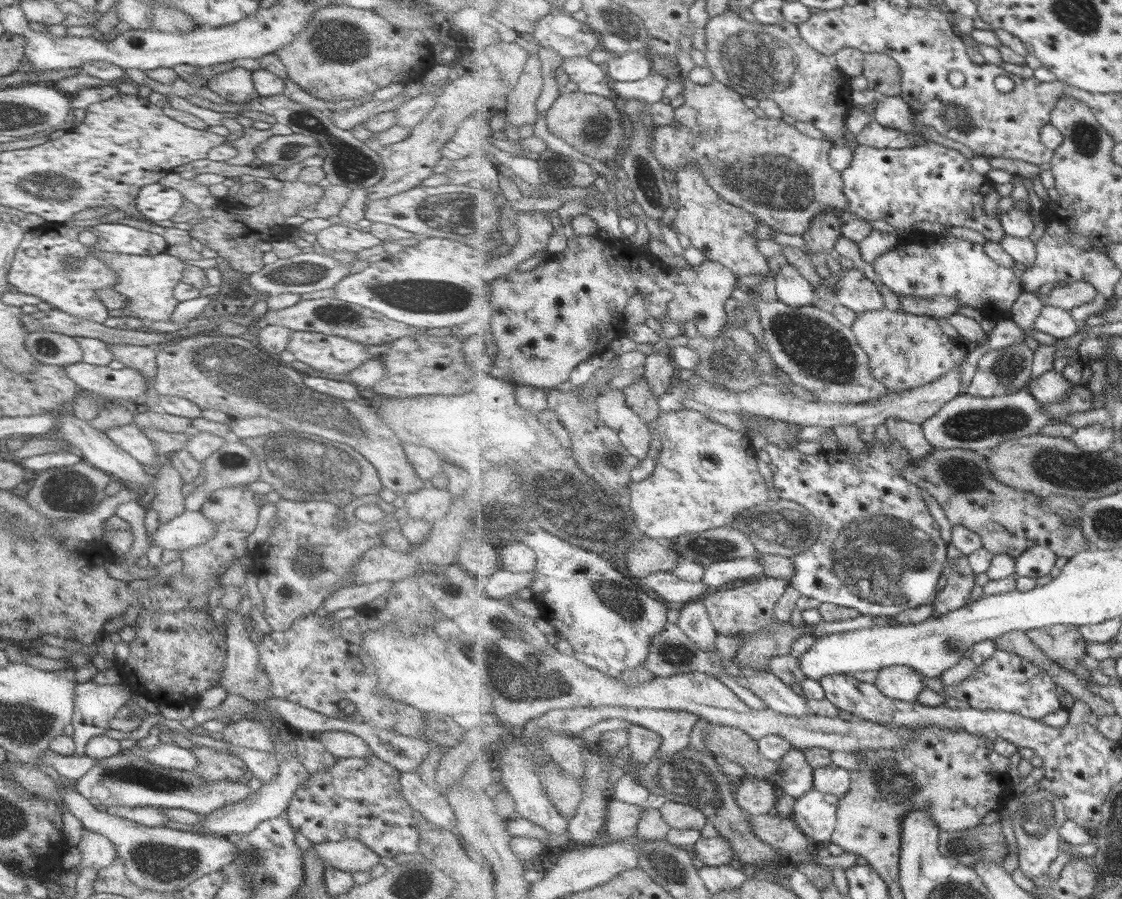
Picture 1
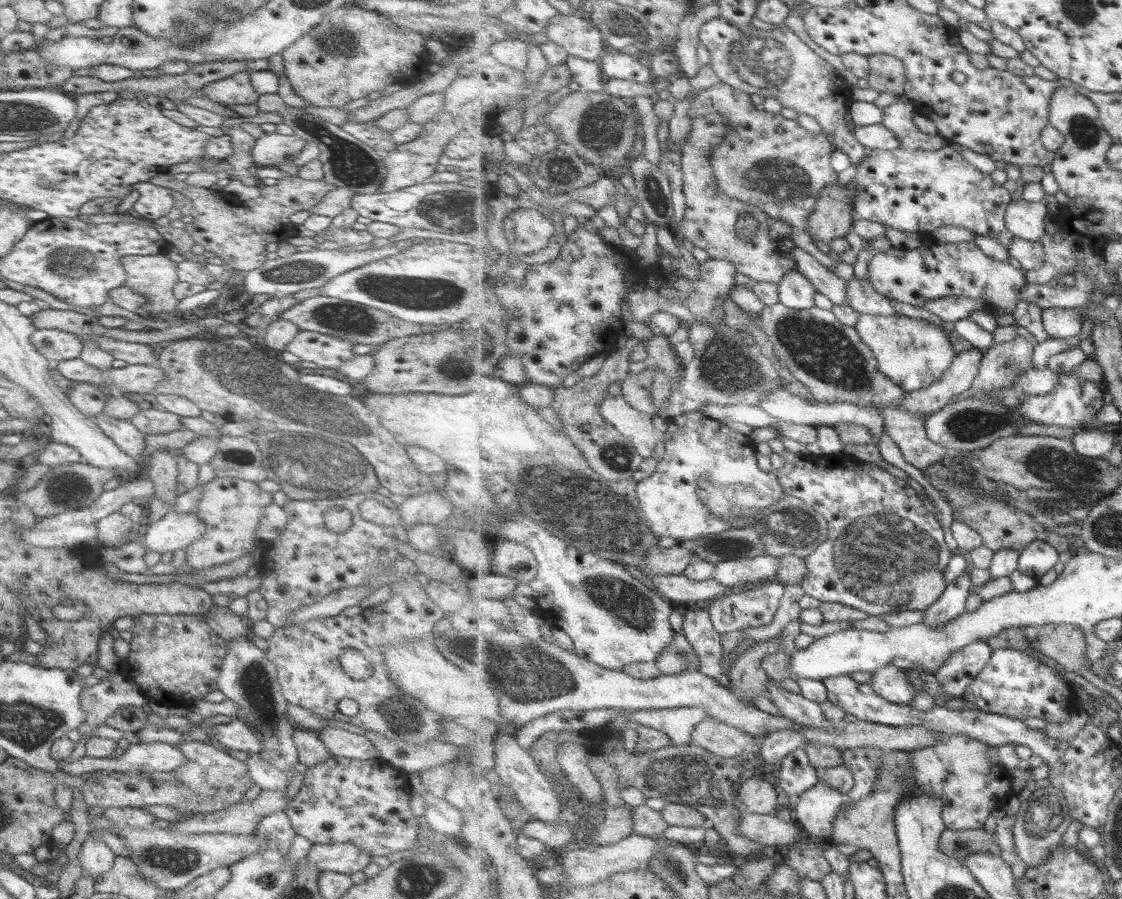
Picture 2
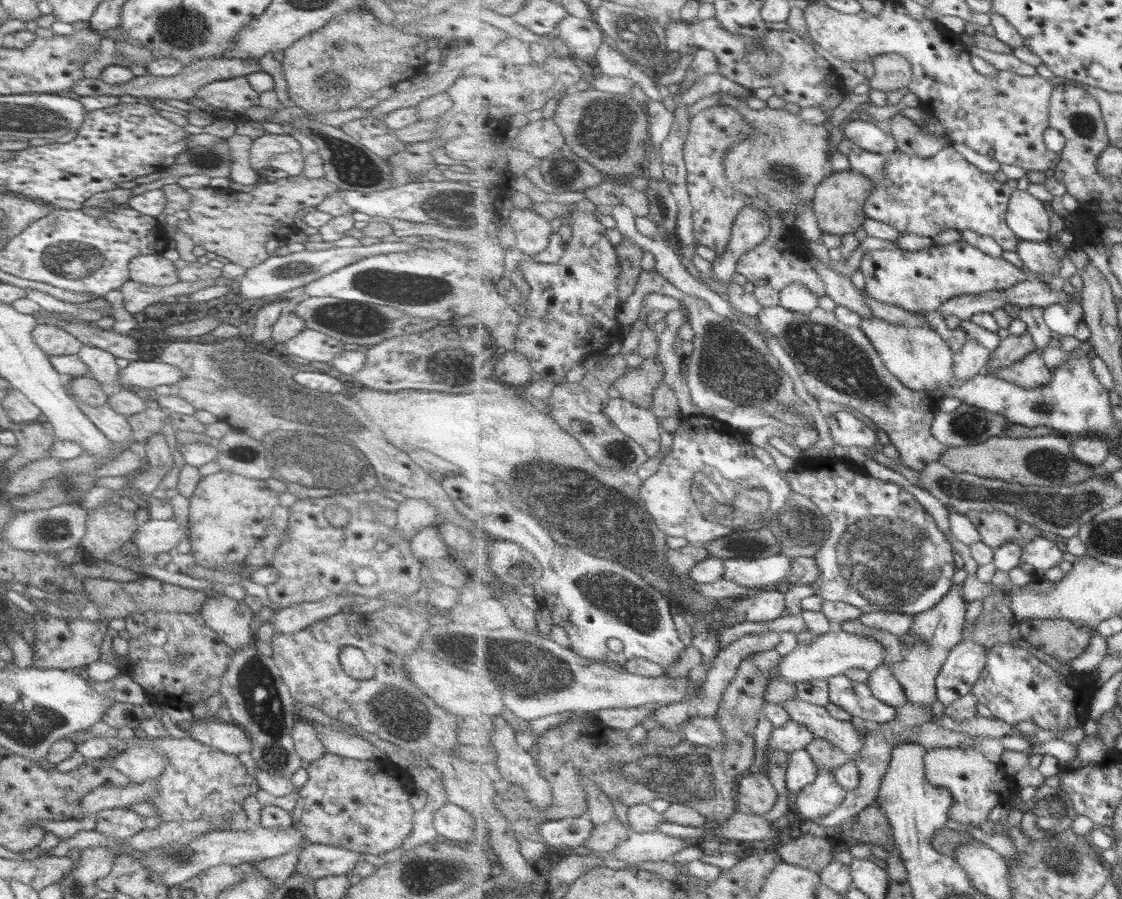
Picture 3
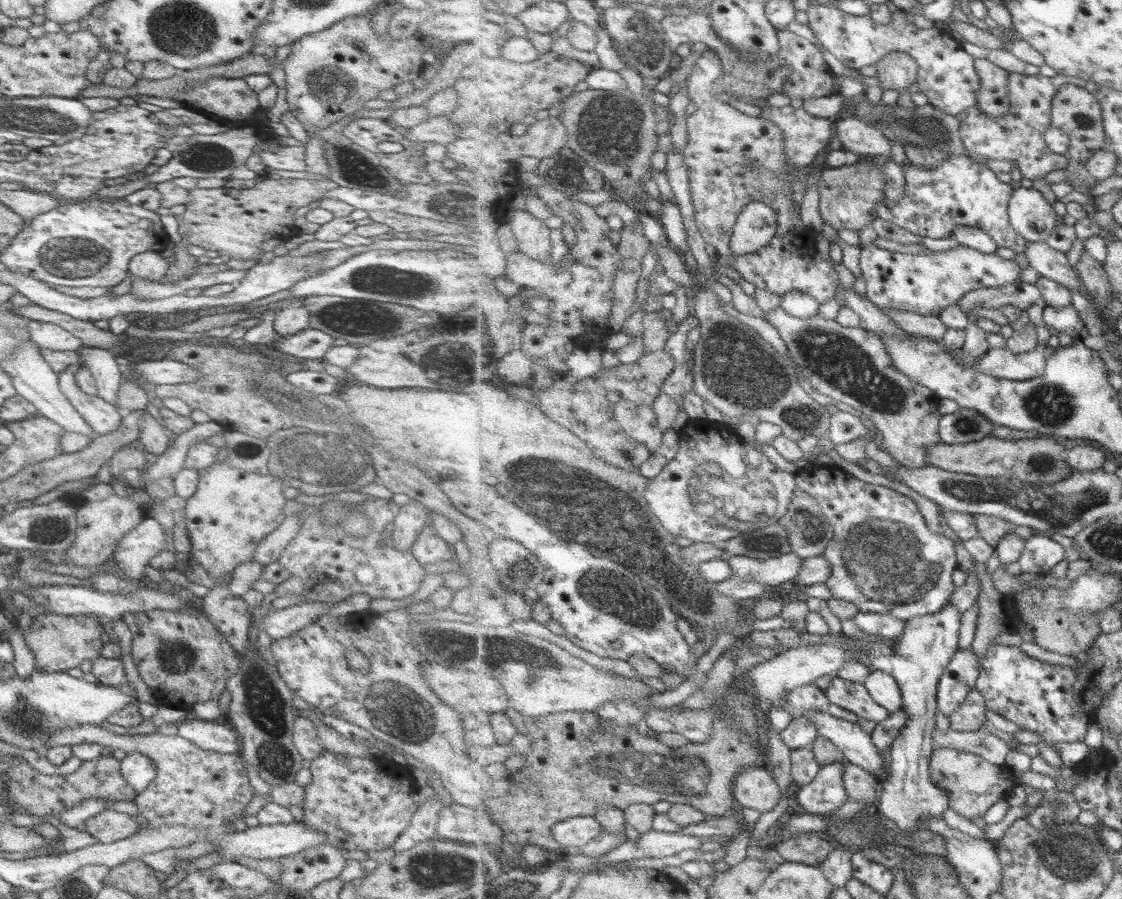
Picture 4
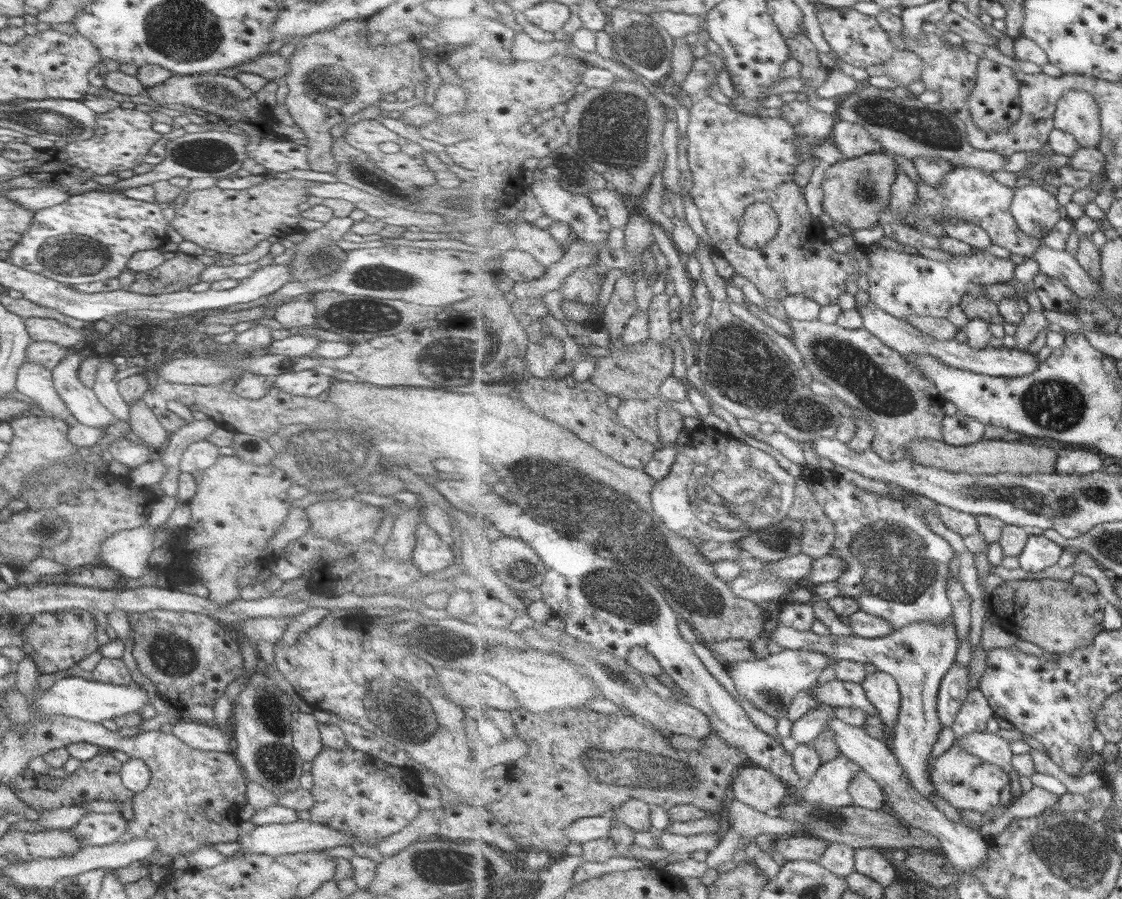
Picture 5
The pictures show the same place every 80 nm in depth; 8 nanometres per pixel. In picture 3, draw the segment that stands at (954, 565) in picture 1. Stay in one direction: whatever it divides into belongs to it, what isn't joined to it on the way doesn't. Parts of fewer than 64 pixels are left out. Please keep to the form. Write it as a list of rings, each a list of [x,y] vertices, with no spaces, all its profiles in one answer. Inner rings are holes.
[[[953,585],[944,600],[933,609],[914,616],[913,624],[910,631],[915,637],[921,639],[921,643],[913,650],[904,654],[902,661],[886,662],[890,666],[893,675],[896,676],[899,683],[905,688],[905,695],[908,696],[909,702],[917,705],[931,705],[938,699],[936,679],[941,673],[945,661],[949,659],[949,653],[957,644],[962,642],[963,627],[965,626],[965,612],[967,612],[968,601],[964,595],[964,589],[959,585]]]

